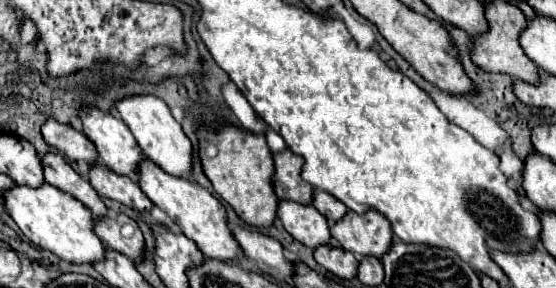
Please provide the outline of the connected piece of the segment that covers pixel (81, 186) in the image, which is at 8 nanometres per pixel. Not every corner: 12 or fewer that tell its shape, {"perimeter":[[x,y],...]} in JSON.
{"perimeter":[[61,155],[43,161],[45,181],[71,193],[95,217],[103,199]]}

